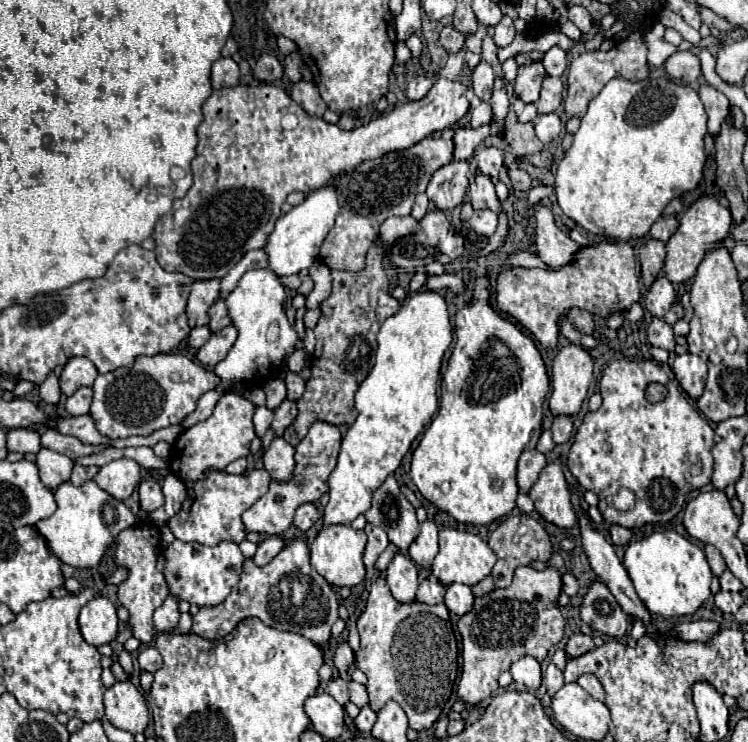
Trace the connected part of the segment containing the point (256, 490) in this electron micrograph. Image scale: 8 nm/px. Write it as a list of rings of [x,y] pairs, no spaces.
[[[254,469],[252,475],[228,475],[222,471],[210,471],[204,481],[188,483],[188,499],[182,509],[168,521],[172,533],[180,541],[198,541],[202,545],[216,545],[220,541],[240,543],[246,537],[240,515],[254,505],[270,485],[270,475],[264,469]]]

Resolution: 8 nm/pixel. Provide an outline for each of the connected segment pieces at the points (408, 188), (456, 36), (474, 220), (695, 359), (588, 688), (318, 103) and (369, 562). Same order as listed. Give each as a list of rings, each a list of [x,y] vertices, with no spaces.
[[[430,135],[408,149],[386,153],[374,161],[364,161],[356,169],[340,175],[336,183],[340,213],[336,217],[336,225],[330,229],[320,247],[320,259],[330,269],[342,269],[342,271],[364,269],[366,253],[372,241],[376,239],[382,221],[392,215],[410,215],[414,197],[426,191],[426,185],[432,173],[436,173],[436,169],[452,161],[452,153],[454,153],[452,141],[444,141],[438,135]]]
[[[448,25],[440,33],[440,43],[448,53],[458,53],[464,47],[464,35]]]
[[[484,209],[484,211],[476,211],[472,217],[470,217],[470,227],[472,231],[476,231],[478,235],[484,235],[484,237],[490,237],[494,231],[496,231],[496,225],[498,225],[498,215],[490,209]]]
[[[692,353],[678,355],[672,365],[672,371],[674,371],[678,383],[682,385],[682,389],[692,399],[698,399],[702,395],[704,385],[706,385],[706,375],[708,375],[704,359],[700,359],[698,355],[692,355]]]
[[[582,675],[582,677],[578,679],[578,685],[580,685],[580,687],[582,687],[586,693],[590,693],[594,699],[604,701],[606,693],[604,693],[604,689],[602,689],[600,681],[598,681],[594,675]]]
[[[298,81],[292,87],[292,99],[310,115],[310,117],[322,117],[324,111],[328,109],[326,103],[322,101],[318,87],[314,81]]]
[[[366,523],[364,533],[366,533],[366,537],[368,537],[366,551],[364,551],[364,565],[370,569],[370,567],[374,567],[378,555],[388,547],[390,541],[388,541],[384,529],[380,529],[380,527],[376,527],[376,525],[370,525],[370,523]]]

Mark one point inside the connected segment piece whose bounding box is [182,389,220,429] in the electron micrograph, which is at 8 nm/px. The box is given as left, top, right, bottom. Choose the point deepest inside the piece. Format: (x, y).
(205, 406)

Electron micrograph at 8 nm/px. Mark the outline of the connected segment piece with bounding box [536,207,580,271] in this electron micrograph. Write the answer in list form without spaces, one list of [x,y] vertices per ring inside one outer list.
[[[540,207],[536,211],[536,255],[548,265],[550,271],[562,269],[568,265],[574,257],[574,253],[580,249],[578,243],[574,243],[564,231],[560,231],[554,223],[552,211],[546,207]]]

